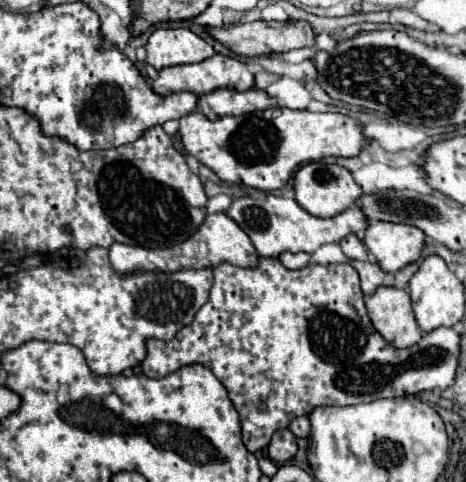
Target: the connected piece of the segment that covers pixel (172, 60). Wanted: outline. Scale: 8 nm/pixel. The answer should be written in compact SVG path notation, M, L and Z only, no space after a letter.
M156 29L146 43L148 63L164 69L184 63L200 63L214 55L214 49L188 29Z

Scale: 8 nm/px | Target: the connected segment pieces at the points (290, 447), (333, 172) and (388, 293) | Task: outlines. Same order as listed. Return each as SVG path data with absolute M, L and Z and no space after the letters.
M280 429L272 435L272 441L270 441L270 447L268 447L268 457L282 465L286 461L290 461L294 455L296 455L296 437L292 435L290 429Z
M306 163L298 169L294 175L294 199L296 203L308 211L314 217L334 217L348 207L352 207L360 197L362 189L352 179L352 173L340 165L328 165L328 163Z
M382 285L366 299L366 309L374 329L392 347L412 347L420 341L422 329L414 319L410 295L404 289L384 289Z

